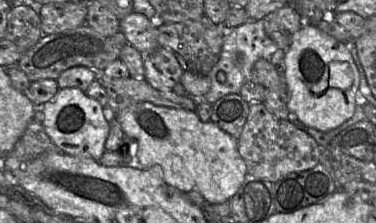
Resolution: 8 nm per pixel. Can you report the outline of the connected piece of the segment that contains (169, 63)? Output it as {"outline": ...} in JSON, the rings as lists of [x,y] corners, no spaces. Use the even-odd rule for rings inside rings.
{"outline":[[[163,46],[144,55],[144,68],[145,80],[155,89],[162,91],[173,91],[184,73],[173,52]]]}

